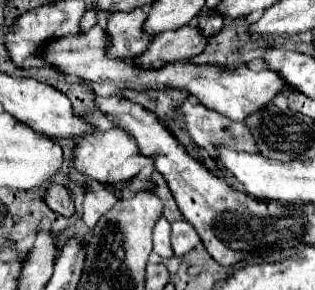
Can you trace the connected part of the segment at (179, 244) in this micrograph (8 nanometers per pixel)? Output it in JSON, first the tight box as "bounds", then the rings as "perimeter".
{"bounds":[172,219,200,257],"perimeter":[[[180,219],[172,223],[172,249],[176,257],[182,257],[190,249],[194,249],[198,243],[200,243],[200,237],[188,221]]]}

